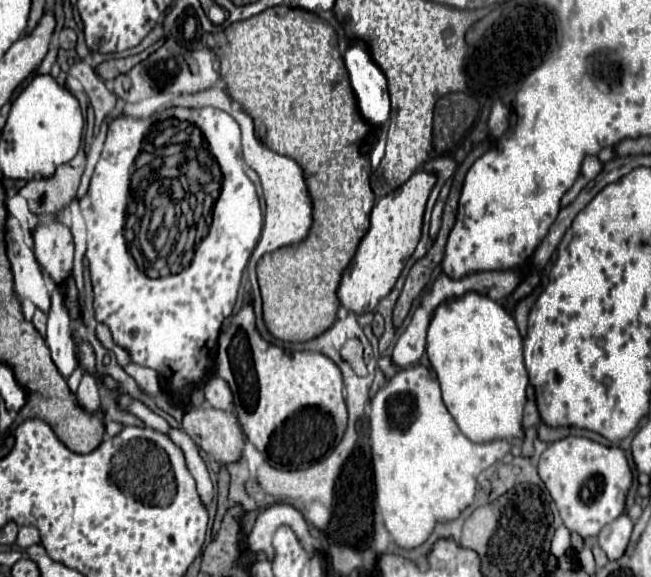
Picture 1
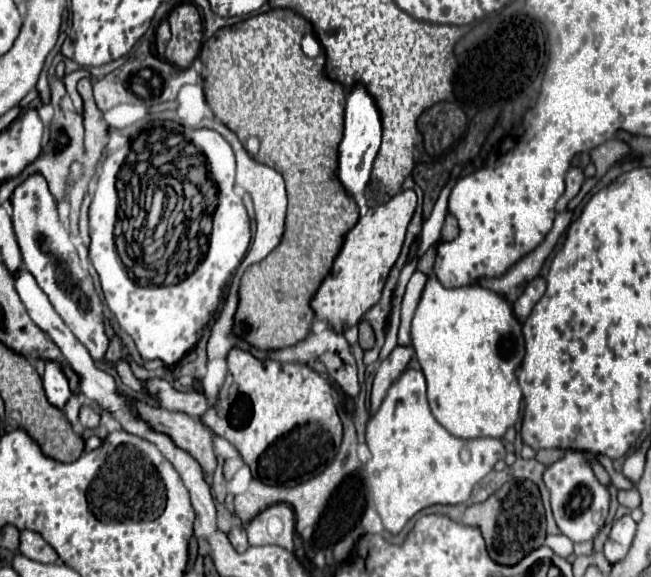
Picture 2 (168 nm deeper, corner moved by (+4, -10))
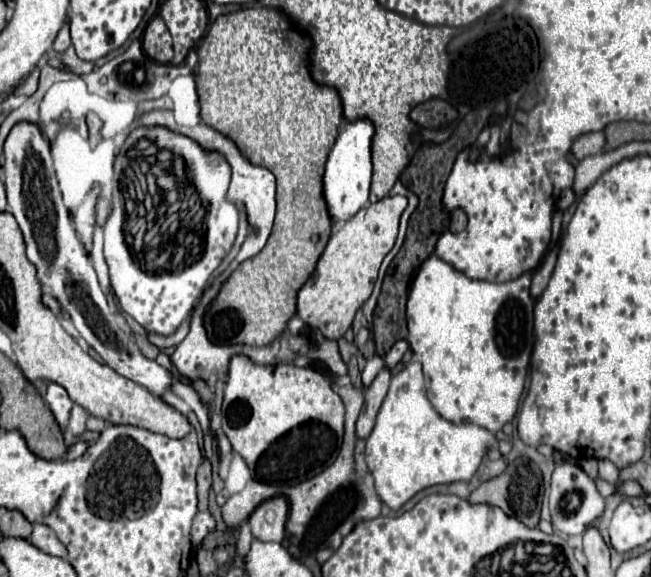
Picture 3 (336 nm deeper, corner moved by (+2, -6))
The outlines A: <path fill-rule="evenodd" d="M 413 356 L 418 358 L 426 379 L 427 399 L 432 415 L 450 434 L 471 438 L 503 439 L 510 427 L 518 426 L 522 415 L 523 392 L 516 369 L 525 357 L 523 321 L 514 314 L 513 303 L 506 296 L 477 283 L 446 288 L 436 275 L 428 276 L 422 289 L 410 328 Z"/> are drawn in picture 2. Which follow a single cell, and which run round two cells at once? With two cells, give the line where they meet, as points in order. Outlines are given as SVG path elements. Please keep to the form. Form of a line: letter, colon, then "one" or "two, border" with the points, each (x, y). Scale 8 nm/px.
A: one

